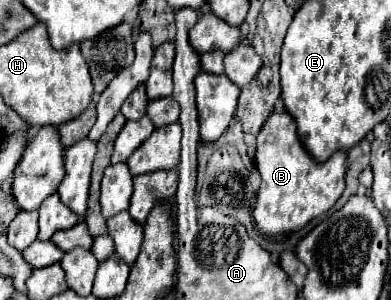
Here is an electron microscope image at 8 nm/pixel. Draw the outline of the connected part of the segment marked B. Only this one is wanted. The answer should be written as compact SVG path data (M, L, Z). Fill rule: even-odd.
M273 111L257 135L255 165L261 175L261 187L257 191L257 203L253 209L255 225L265 235L277 235L297 231L307 221L329 211L345 189L347 153L337 151L327 161L317 163L297 135L293 117L287 111Z

